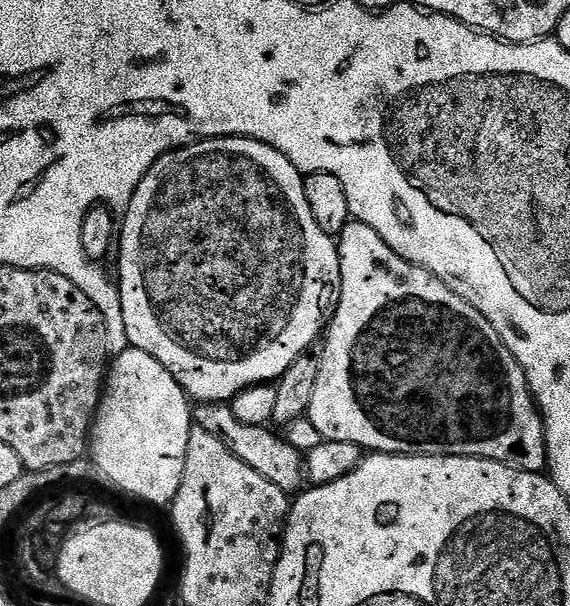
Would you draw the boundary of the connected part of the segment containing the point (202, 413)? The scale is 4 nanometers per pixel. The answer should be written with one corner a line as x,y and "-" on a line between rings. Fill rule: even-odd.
230,403
199,404
194,409
193,420
198,428
205,430
205,434
217,438
217,442
221,442
234,456
241,458
245,466
253,466
253,470
257,470
261,478
269,478
269,482
273,482
273,486
281,491
295,494
304,487
304,453
298,452
285,438
273,436
268,427
245,426
245,422
237,422
237,418
233,418

